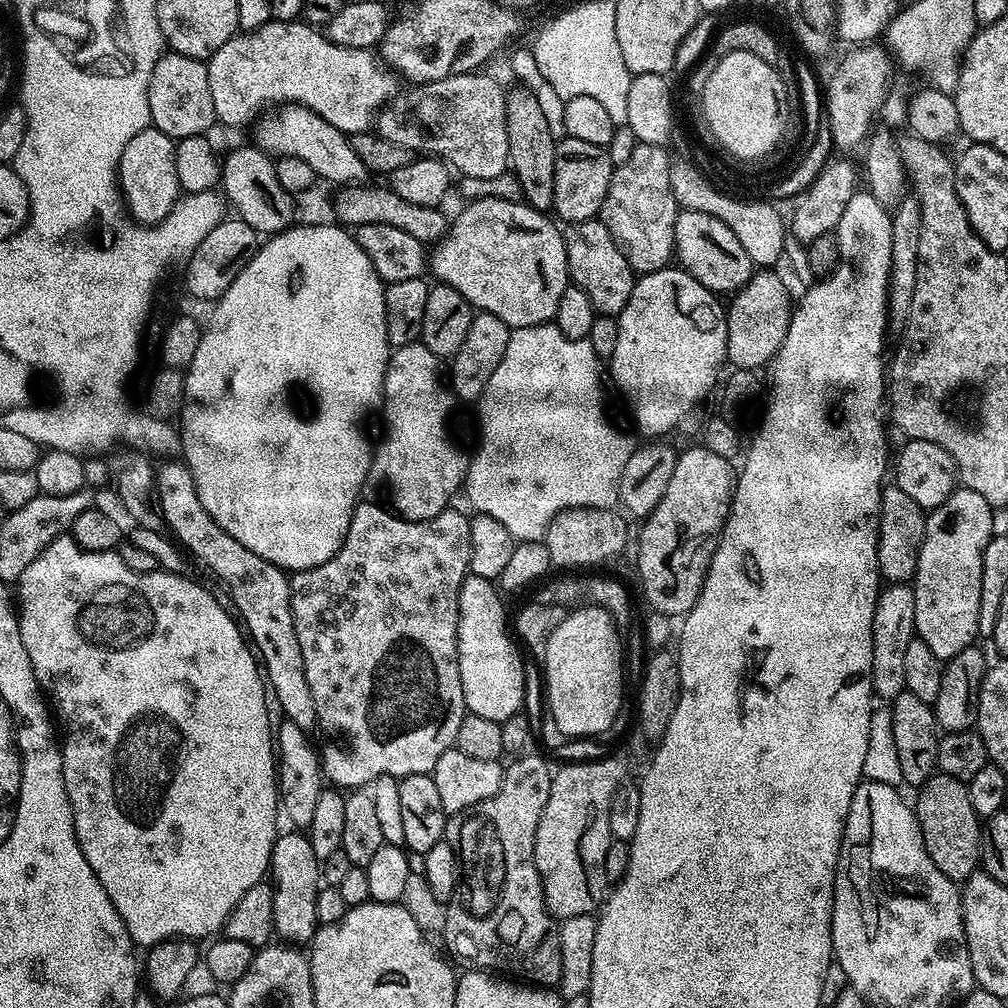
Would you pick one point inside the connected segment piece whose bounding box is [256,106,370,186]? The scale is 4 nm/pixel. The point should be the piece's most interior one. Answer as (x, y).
(299, 132)

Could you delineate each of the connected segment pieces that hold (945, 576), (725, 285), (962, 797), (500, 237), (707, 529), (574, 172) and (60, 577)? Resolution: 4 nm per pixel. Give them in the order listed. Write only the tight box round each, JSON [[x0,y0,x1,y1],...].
[[914,486,994,662],[674,211,754,294],[914,774,981,882],[430,195,570,329],[635,446,734,618],[552,135,614,225],[18,534,278,949]]

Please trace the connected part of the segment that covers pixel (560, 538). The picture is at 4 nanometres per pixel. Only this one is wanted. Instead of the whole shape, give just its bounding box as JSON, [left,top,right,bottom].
[543,509,630,570]

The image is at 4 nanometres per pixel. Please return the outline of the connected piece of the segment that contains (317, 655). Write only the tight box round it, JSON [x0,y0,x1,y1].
[288,503,471,790]

